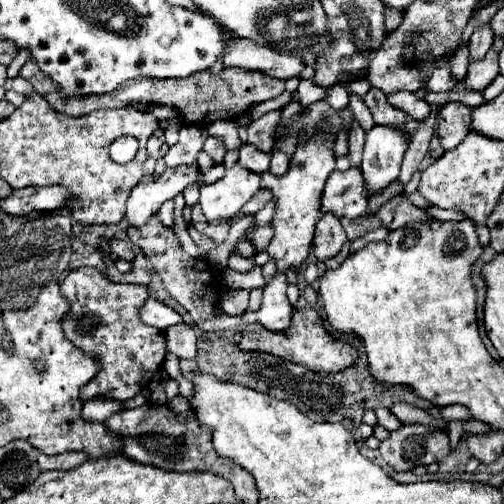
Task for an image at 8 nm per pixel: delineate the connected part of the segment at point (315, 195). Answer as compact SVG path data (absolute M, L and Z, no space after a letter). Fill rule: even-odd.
M301 132L297 136L297 146L295 146L287 172L283 176L263 172L261 176L261 186L271 188L273 200L275 200L275 216L271 220L275 234L271 238L267 252L271 254L271 258L275 258L277 270L281 272L289 268L299 270L301 262L309 254L309 246L311 246L313 232L315 232L315 222L321 218L319 200L325 188L325 180L335 170L335 150L333 148L335 144L323 144L319 136Z

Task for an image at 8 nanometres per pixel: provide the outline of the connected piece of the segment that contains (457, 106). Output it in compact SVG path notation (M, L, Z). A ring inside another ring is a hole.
M449 102L439 110L437 136L445 150L455 148L464 140L469 131L471 116L473 116L473 108L461 102Z

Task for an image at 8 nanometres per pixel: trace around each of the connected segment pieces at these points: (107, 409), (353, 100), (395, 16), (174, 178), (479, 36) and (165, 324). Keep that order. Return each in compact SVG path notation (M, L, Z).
M89 400L83 406L81 418L87 424L95 424L95 422L105 422L105 418L109 418L113 412L119 412L123 406L119 402L111 402L111 400Z
M351 94L351 96L349 96L347 108L353 112L353 118L361 124L361 128L363 128L365 132L375 124L375 122L373 122L373 116L371 116L371 112L369 112L369 108L367 108L367 104L365 104L357 94Z
M387 10L385 12L385 26L387 26L387 30L393 32L401 24L401 18L403 18L401 10Z
M177 166L167 168L161 176L159 174L145 174L139 184L133 188L127 200L127 214L125 220L129 226L143 226L151 214L155 214L165 200L183 192L187 184L197 182L199 166Z
M489 26L477 28L473 32L473 36L471 36L471 40L469 40L469 46L467 46L467 50L469 50L469 64L481 60L487 54L487 50L491 48L491 42L493 42L491 28Z
M149 298L147 304L143 304L143 308L141 308L141 320L147 326L155 326L159 330L165 330L173 324L179 324L181 316L173 308L159 302L157 298Z

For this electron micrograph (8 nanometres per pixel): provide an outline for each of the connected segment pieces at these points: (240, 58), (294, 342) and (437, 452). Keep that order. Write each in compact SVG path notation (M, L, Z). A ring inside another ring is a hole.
M233 40L223 58L225 68L241 67L247 70L265 70L269 76L279 80L301 78L305 62L297 56L277 54L267 46L259 46L253 40Z
M297 308L293 318L291 318L291 326L287 328L285 334L277 334L271 332L267 328L263 328L261 324L251 324L243 330L243 340L239 342L241 350L259 350L259 352L267 352L273 356L279 356L287 362L295 362L299 366L307 366L313 372L323 372L323 374L337 374L343 372L349 366L357 364L357 350L343 342L333 338L325 326L321 316L313 310L313 308Z
M403 424L379 444L383 460L397 472L413 470L419 464L441 462L449 452L449 434L423 424Z

